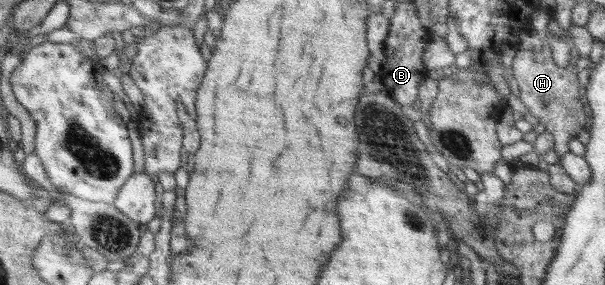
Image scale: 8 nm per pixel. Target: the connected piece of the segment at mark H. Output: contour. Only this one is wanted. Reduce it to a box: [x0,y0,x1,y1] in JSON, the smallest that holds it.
[512,45,588,158]

